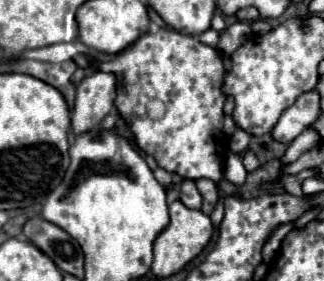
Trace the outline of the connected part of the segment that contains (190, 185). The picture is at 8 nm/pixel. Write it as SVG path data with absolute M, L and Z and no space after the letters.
M185 180L183 182L183 186L181 186L181 202L187 208L193 208L193 210L199 210L201 208L201 194L195 188L195 182L193 180Z

